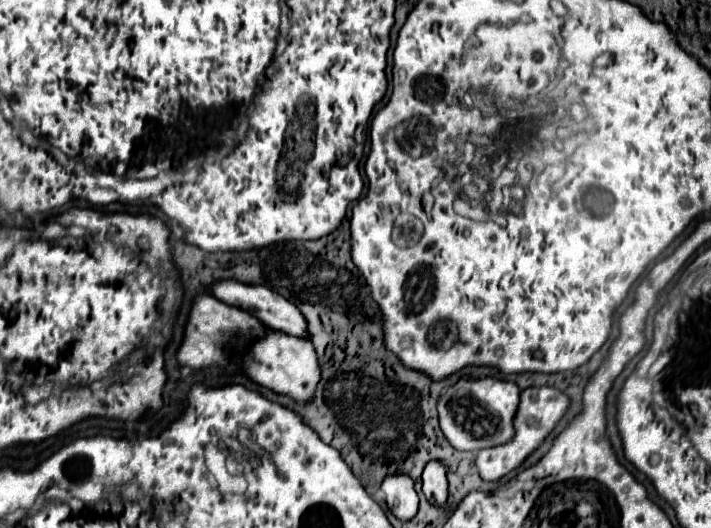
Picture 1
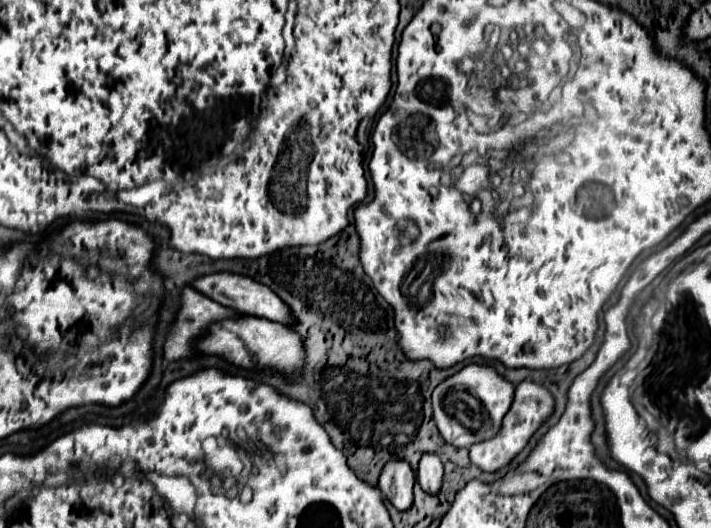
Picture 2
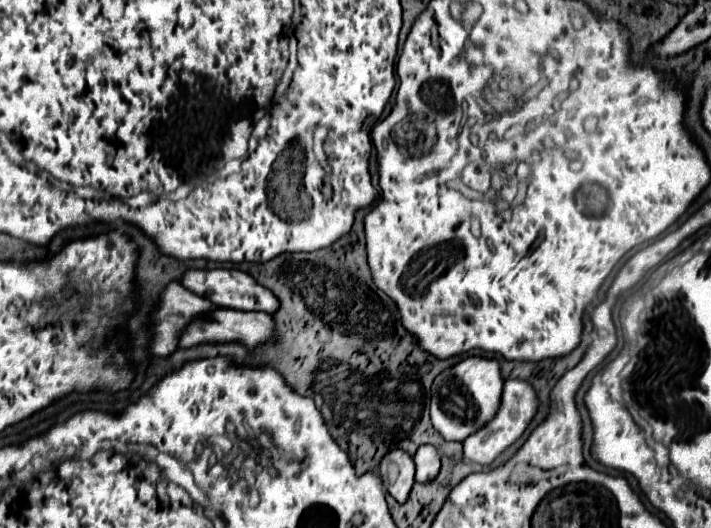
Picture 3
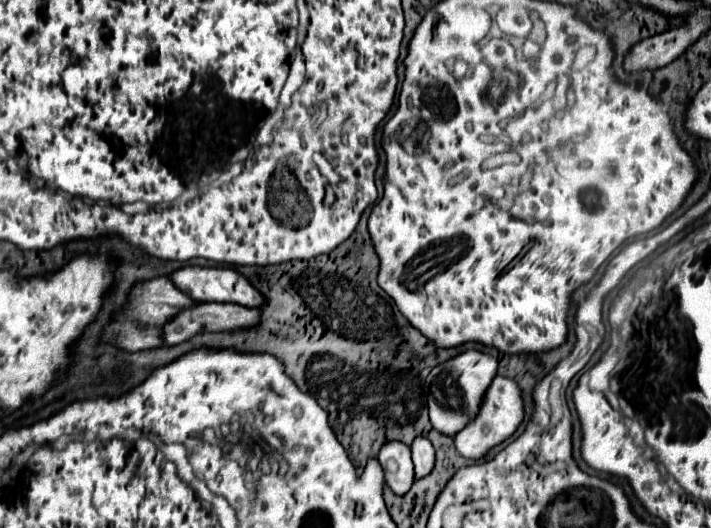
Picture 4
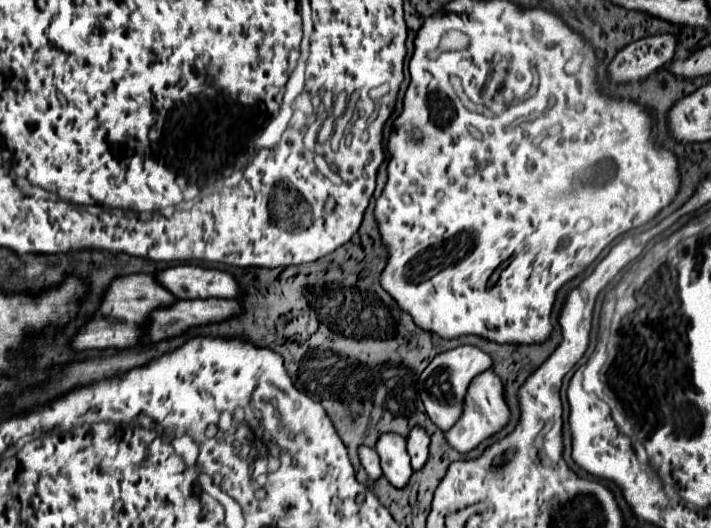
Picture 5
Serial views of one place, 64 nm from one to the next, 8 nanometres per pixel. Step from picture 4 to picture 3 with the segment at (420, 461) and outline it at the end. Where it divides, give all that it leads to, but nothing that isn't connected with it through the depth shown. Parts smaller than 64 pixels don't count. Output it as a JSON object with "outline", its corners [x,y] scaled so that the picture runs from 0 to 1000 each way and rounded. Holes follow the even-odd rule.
{"outline":[[[594,841],[585,852],[582,879],[585,879],[585,913],[602,913],[602,909],[613,905],[616,890],[619,890],[616,852],[605,841]]]}

